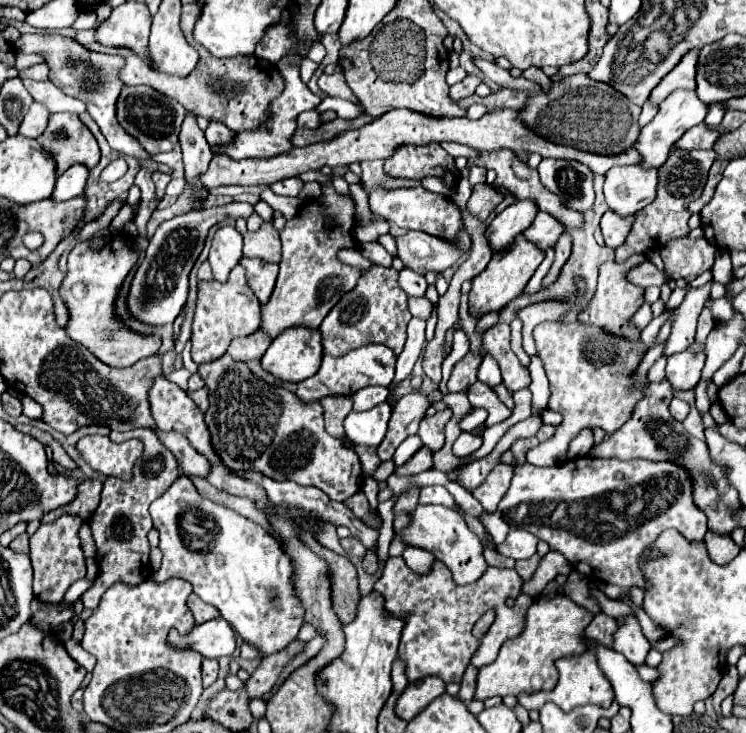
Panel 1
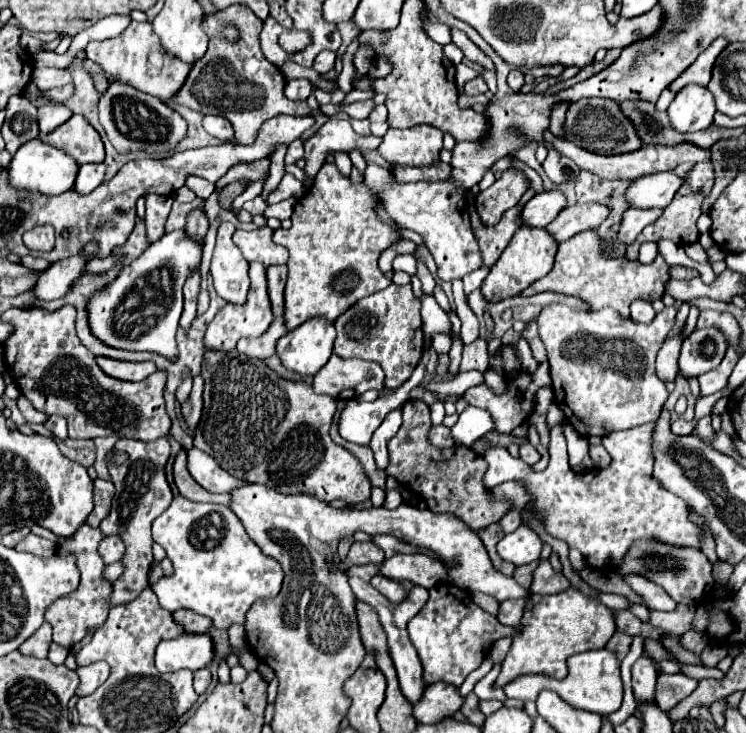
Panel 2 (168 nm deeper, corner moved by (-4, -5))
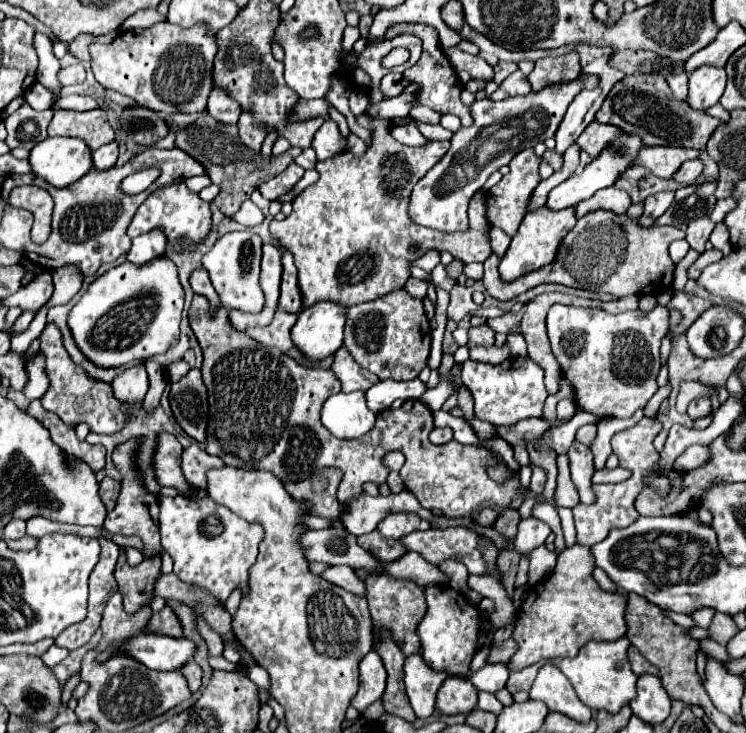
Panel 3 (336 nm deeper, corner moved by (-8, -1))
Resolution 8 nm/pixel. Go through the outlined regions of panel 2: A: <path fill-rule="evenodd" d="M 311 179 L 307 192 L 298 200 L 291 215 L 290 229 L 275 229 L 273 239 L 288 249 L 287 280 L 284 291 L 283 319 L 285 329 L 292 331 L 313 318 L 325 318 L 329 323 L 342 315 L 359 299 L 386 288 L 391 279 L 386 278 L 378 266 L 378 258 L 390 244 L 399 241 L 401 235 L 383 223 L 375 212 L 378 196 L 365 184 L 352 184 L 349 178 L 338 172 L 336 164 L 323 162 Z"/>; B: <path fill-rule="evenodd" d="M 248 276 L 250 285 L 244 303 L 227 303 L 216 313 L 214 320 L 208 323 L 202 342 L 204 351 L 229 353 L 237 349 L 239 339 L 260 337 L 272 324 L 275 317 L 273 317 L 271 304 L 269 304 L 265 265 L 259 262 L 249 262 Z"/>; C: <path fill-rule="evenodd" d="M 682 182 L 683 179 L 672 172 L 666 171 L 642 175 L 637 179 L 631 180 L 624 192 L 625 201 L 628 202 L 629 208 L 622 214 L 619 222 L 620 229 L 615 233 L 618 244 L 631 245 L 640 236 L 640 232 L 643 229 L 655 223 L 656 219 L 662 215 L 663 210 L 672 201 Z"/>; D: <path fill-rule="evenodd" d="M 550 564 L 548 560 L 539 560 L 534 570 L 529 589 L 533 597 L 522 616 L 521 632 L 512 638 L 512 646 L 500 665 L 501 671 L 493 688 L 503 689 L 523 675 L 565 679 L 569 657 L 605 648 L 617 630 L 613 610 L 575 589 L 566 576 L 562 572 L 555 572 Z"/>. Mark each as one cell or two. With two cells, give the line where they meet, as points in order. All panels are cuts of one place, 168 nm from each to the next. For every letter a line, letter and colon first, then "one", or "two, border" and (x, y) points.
A: one
B: one
C: two, border (629, 207), (658, 207), (663, 209)
D: two, border (570, 587), (554, 594), (533, 595)

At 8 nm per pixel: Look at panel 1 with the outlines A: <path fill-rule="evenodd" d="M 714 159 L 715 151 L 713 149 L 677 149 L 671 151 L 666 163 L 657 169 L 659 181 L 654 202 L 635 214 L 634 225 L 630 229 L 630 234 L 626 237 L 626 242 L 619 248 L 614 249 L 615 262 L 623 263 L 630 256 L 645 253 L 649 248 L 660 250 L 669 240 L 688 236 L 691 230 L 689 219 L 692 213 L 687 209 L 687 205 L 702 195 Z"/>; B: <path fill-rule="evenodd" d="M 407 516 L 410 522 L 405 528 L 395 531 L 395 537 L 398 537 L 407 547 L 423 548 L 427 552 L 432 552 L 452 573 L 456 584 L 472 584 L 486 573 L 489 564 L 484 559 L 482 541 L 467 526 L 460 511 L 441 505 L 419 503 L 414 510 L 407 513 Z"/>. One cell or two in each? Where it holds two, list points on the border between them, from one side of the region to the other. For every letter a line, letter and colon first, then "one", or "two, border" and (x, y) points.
A: one
B: one

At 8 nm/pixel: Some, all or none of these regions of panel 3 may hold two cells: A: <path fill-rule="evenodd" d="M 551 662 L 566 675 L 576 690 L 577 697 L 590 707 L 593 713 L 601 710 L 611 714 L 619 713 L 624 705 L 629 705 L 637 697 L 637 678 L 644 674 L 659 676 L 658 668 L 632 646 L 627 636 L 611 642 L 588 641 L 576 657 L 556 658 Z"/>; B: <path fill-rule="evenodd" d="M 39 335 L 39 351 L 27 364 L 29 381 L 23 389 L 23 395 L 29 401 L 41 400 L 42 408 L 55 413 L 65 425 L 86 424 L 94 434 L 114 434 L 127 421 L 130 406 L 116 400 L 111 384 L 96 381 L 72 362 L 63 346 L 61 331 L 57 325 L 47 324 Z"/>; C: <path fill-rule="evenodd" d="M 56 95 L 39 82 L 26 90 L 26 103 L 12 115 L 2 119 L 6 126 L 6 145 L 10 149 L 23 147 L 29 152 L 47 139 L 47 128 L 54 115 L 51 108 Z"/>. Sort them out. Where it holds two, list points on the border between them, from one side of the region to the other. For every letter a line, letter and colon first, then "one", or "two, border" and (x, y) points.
A: two, border (631, 646), (627, 650), (627, 657), (631, 670), (637, 677)
B: two, border (40, 352), (44, 355), (45, 371), (48, 378), (48, 387), (41, 399)
C: two, border (26, 101), (36, 110), (50, 108)

